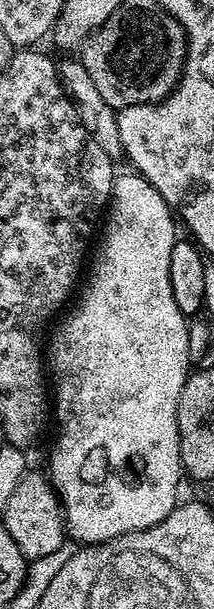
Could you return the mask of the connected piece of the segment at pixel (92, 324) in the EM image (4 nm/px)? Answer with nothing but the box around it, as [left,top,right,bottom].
[47,172,191,544]

